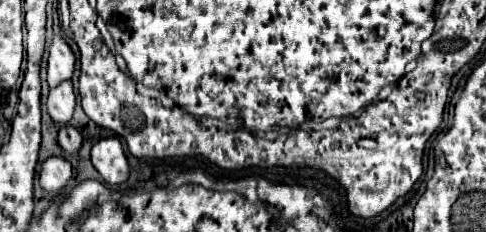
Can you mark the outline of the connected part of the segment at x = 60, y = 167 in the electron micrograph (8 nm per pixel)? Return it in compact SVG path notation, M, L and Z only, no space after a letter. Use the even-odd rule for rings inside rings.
M49 157L39 175L39 185L49 195L59 195L71 179L71 163L61 157Z

